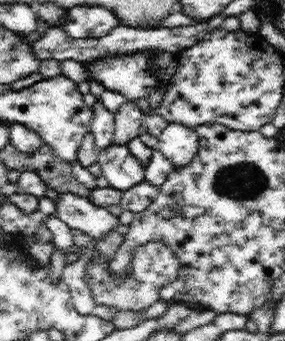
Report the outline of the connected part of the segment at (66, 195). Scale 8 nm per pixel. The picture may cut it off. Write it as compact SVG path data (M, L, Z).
M69 192L59 193L54 203L58 218L70 229L85 232L90 237L90 247L100 238L108 236L120 224L119 217L114 216L105 207Z

